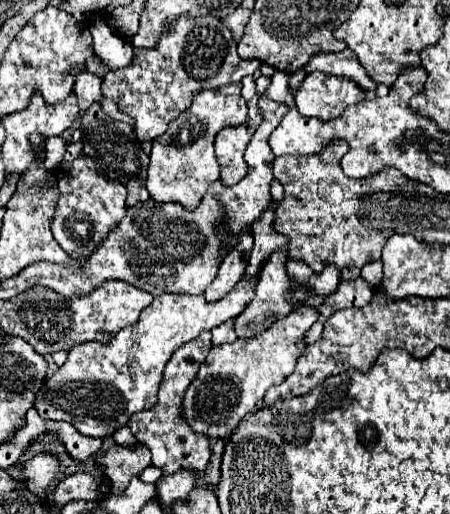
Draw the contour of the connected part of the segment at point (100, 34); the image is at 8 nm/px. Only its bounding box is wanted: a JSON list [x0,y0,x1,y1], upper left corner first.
[91,22,133,70]

